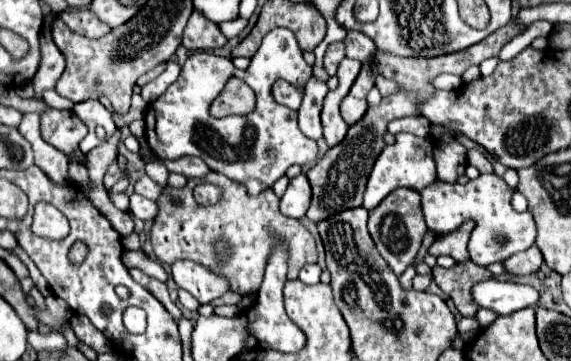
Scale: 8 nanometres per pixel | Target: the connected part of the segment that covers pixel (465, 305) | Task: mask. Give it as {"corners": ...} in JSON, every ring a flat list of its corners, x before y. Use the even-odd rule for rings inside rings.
{"corners":[[472,260,458,262,448,270,442,266,436,266,432,268,432,276,434,276,434,282,440,286,440,290,454,300,456,310,462,316,474,316,478,310,478,306,472,302,472,296,470,296,472,286,476,282,492,278,492,274,486,268,476,266]]}

